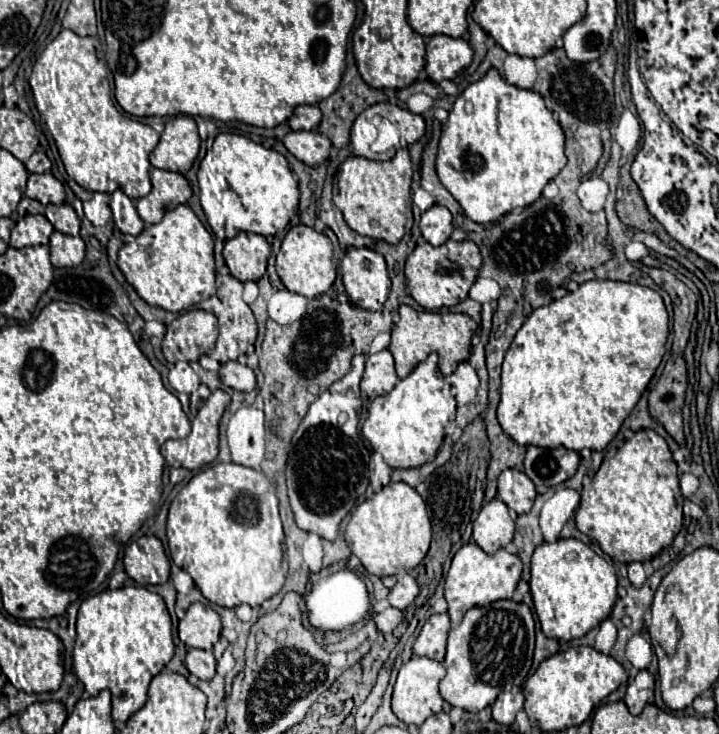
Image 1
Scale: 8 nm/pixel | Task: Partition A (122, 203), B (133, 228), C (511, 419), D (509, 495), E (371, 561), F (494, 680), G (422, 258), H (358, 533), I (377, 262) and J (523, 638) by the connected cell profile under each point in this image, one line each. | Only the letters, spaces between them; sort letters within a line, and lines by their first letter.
A B
C
D
E H
F J
G
I

